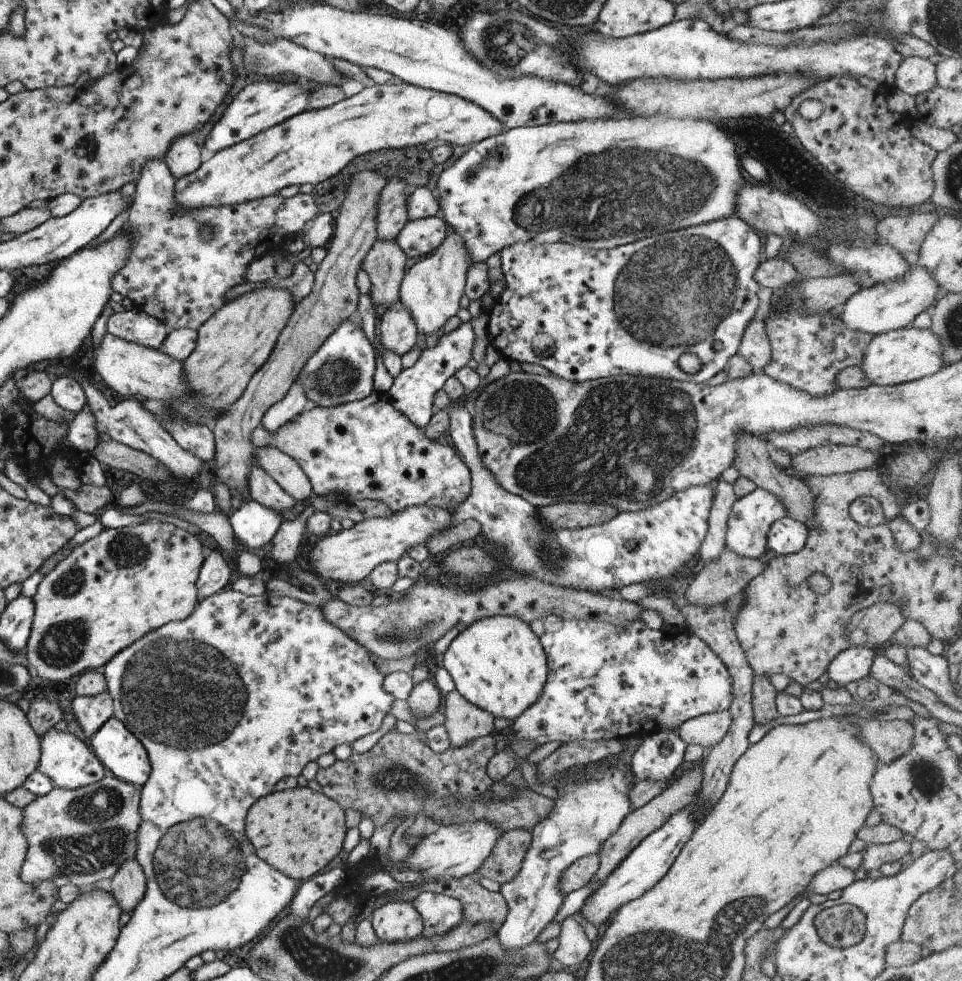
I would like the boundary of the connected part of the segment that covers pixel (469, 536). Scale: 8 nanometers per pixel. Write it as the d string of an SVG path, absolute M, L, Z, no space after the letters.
M470 517L429 539L426 548L433 558L437 553L446 552L456 544L468 544L468 542L476 540L481 532L480 524Z

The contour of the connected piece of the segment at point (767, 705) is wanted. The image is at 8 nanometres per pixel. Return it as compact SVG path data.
M756 675L753 679L753 716L755 725L762 725L780 716L777 712L775 690L770 676Z

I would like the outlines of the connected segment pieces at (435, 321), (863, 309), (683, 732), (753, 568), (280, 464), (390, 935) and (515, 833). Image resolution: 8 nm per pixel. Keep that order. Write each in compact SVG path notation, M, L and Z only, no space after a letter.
M450 230L447 238L434 253L416 262L406 272L399 291L399 300L410 312L418 333L423 335L441 333L446 322L453 316L457 316L460 310L460 299L465 295L469 263L469 253L461 237Z
M915 264L900 281L862 288L833 313L846 329L877 336L912 326L915 318L923 311L931 311L936 300L943 294L933 277L930 277L924 268L919 268Z
M729 711L707 713L684 722L677 734L689 744L698 744L706 749L714 747L728 733L733 717Z
M725 548L723 554L720 554L720 557L715 562L700 565L694 576L692 576L691 583L685 590L686 601L690 605L720 605L734 597L743 588L746 588L764 570L765 564L762 564L760 560L739 556Z
M261 447L256 449L255 463L296 501L306 501L314 495L308 476L302 471L296 460L281 452L278 448Z
M388 902L368 916L382 943L412 941L423 934L422 918L412 902Z
M513 829L495 843L488 859L478 872L499 885L509 882L521 870L521 863L531 846L531 832L525 829Z

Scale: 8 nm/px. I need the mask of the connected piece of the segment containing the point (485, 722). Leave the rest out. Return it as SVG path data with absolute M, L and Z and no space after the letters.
M456 690L443 695L444 726L451 747L461 748L478 738L495 735L494 716L468 702Z

